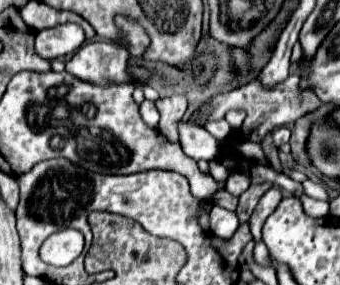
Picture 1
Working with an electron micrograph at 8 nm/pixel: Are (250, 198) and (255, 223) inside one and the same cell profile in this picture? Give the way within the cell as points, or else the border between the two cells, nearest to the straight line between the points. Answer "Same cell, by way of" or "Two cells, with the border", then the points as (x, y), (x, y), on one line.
Two cells, with the border (248, 222), (261, 197), (274, 186)

